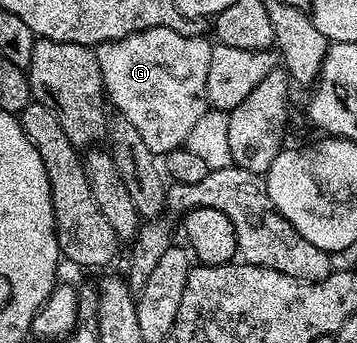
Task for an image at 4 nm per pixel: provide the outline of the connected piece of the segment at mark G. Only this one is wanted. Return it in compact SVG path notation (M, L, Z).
M157 27L144 29L140 33L132 33L123 39L100 43L96 48L102 85L106 89L109 102L119 116L132 125L136 125L144 145L152 149L152 153L165 157L169 151L174 151L185 144L188 133L196 126L196 121L208 109L206 102L206 82L208 81L208 61L210 60L209 38L202 35L181 35L172 29Z

